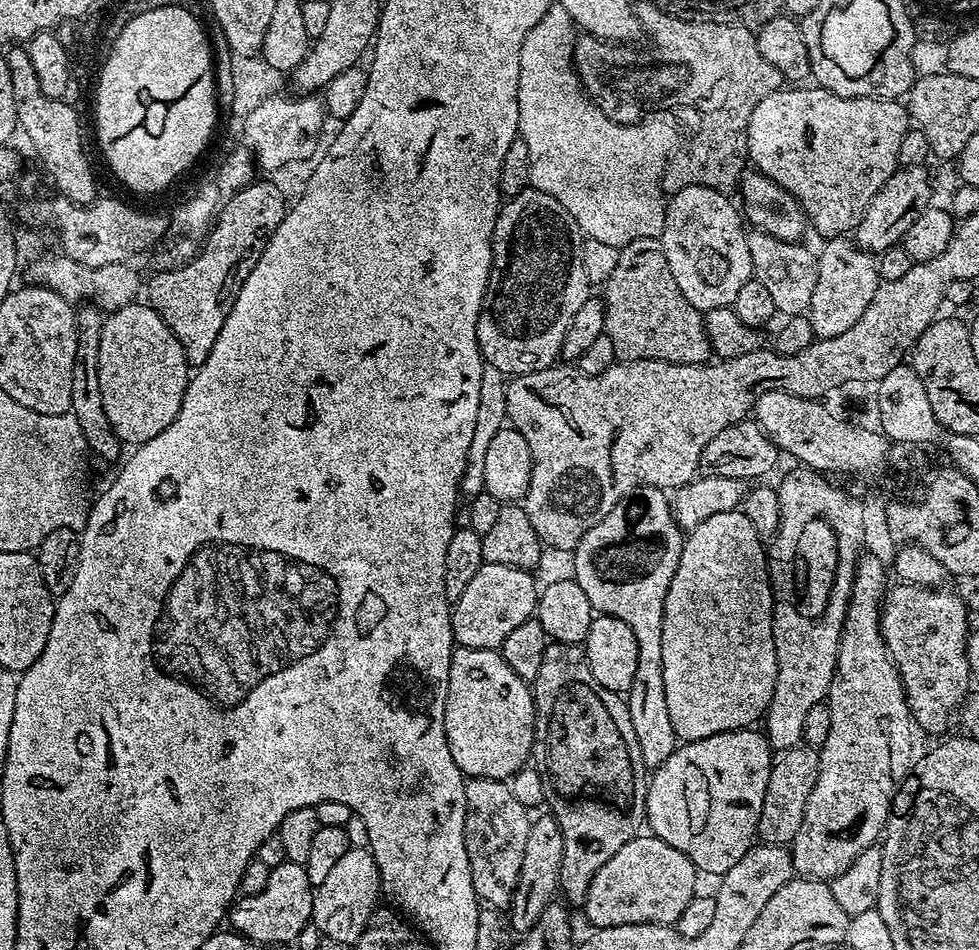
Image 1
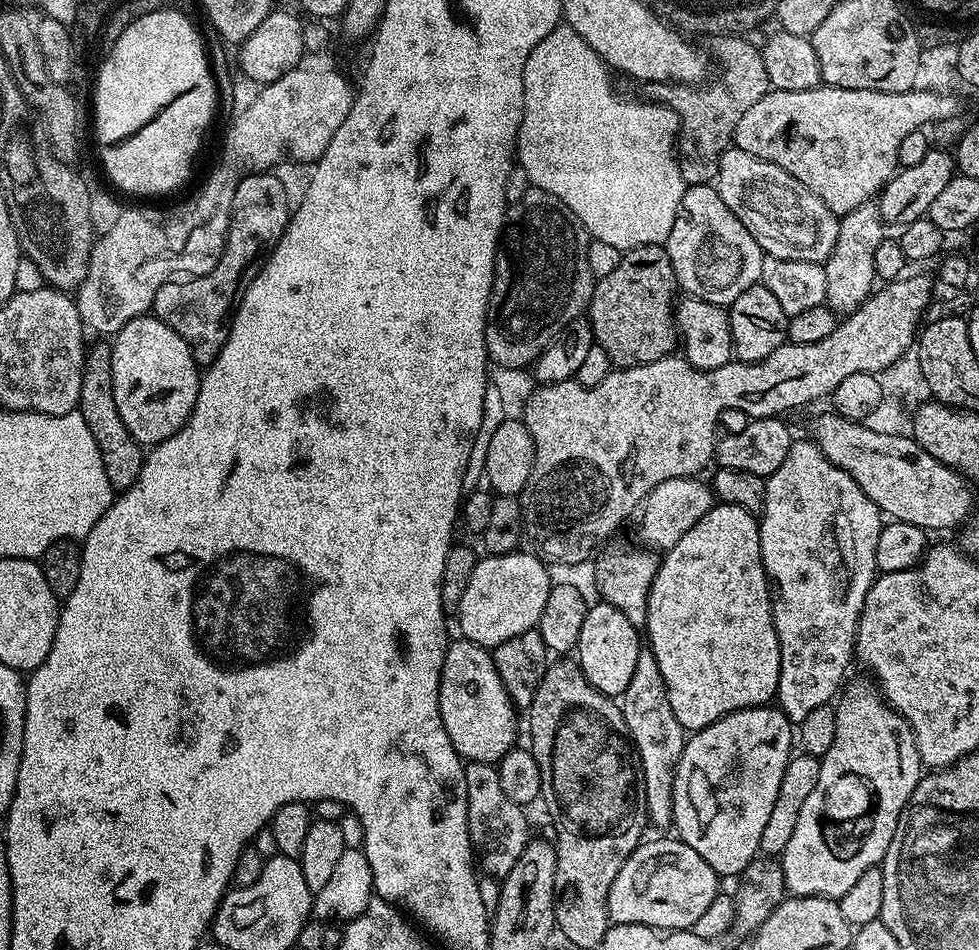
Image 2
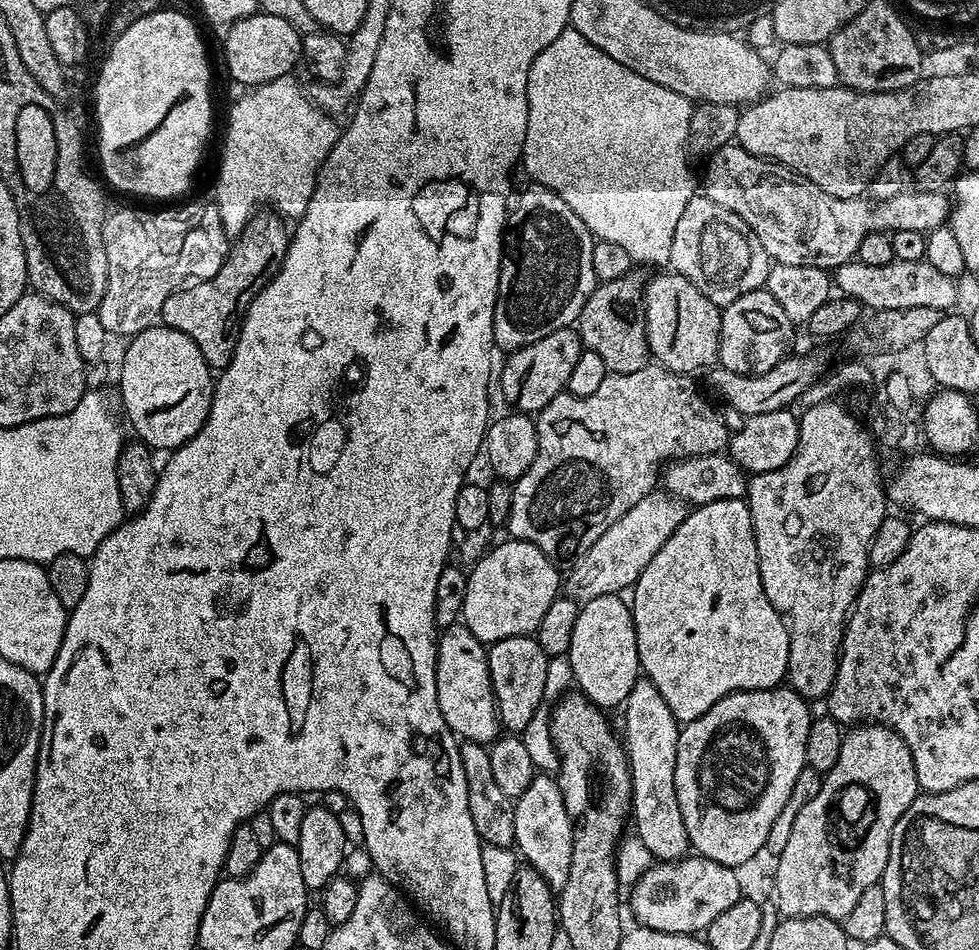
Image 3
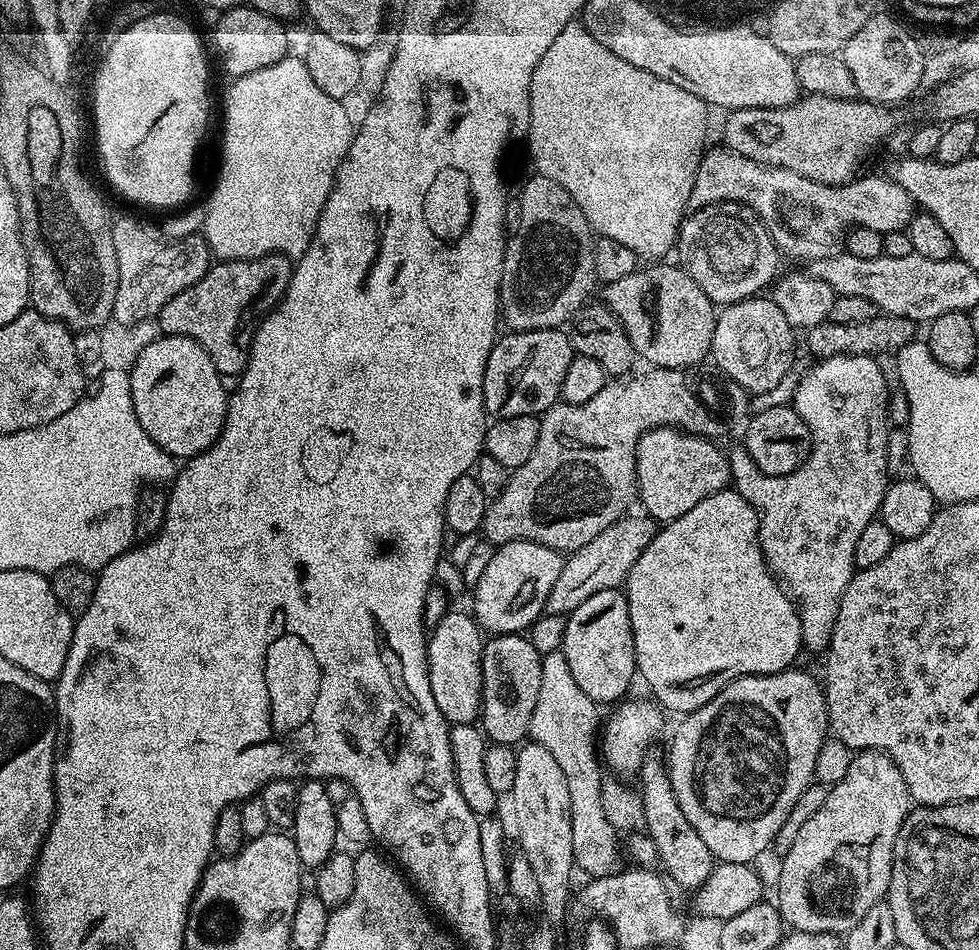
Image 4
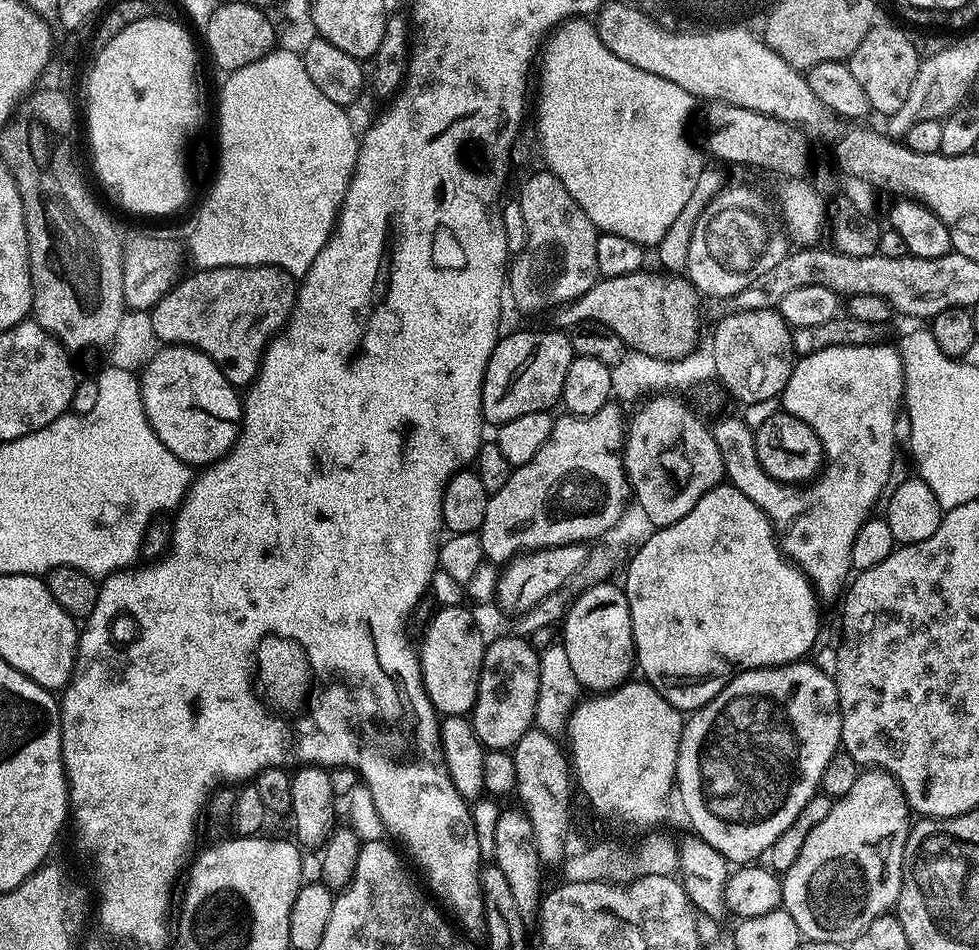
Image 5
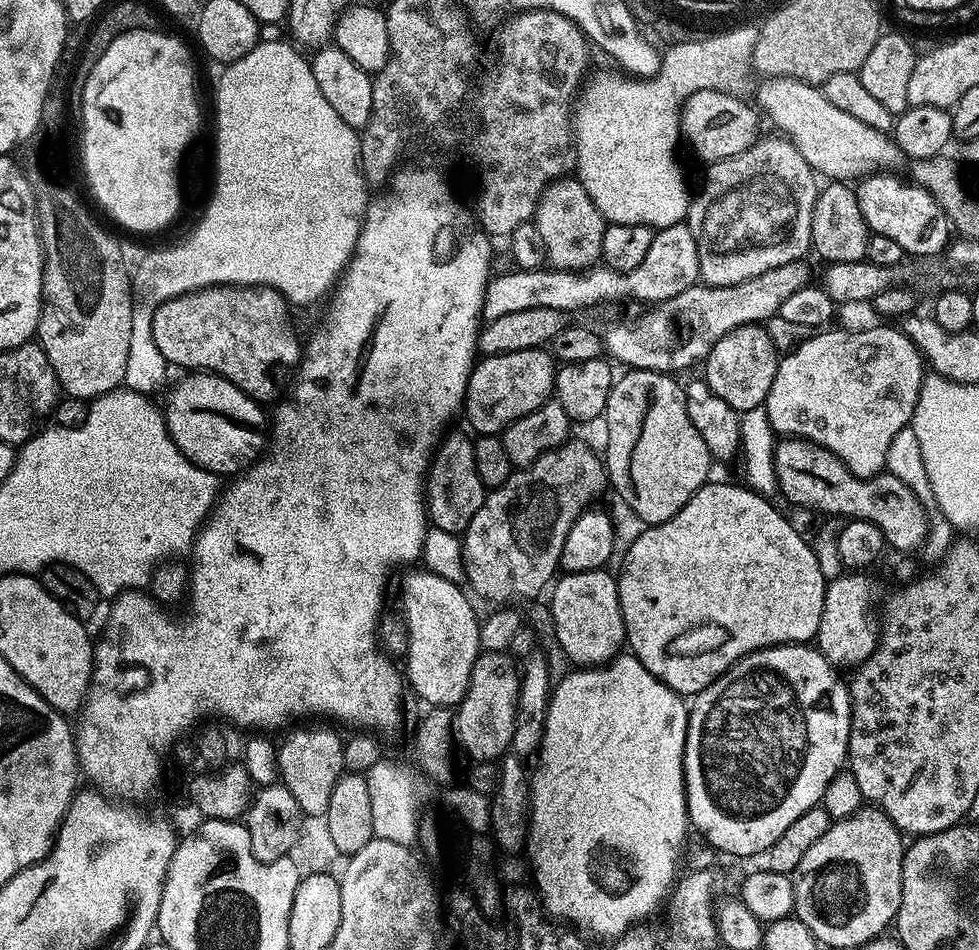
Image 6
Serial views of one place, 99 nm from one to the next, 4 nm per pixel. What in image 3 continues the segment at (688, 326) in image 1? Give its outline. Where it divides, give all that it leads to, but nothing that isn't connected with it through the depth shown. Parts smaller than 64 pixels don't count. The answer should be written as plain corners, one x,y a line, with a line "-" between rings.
627,272
622,278
614,278
614,282
597,283
590,298
586,298
586,306
582,306
580,317
574,325
580,334
581,345
587,351
598,354
598,358
606,362
609,373
634,374
634,370
642,370
650,364
642,311
642,293
646,280
638,272

